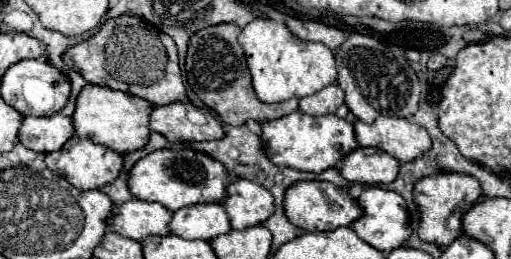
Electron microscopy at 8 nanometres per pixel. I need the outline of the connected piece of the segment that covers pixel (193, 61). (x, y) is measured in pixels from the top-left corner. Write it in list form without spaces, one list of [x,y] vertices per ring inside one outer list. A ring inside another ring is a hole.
[[[219,23],[213,27],[205,27],[189,37],[189,47],[185,55],[185,71],[187,71],[189,87],[227,125],[243,125],[247,119],[255,119],[263,123],[293,113],[297,109],[297,99],[287,99],[283,103],[267,105],[255,97],[245,53],[237,41],[239,33],[241,29],[235,23]]]

